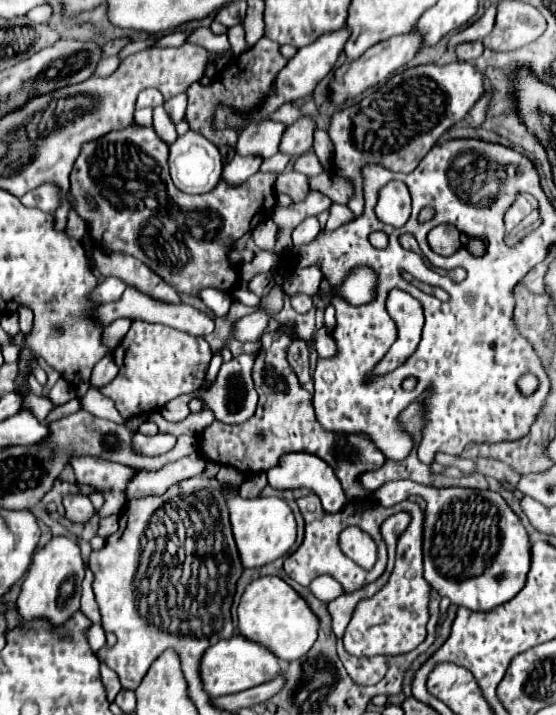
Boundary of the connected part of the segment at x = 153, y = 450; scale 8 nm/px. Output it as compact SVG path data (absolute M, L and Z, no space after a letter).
M137 433L133 437L133 445L135 445L135 451L143 453L143 455L163 455L167 453L169 449L173 449L177 443L177 437L175 435L163 435L163 433L157 433L153 437L147 437L147 435L141 435Z

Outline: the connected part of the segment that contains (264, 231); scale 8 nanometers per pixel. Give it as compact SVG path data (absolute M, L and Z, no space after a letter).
M268 218L259 224L251 233L252 239L260 248L260 251L264 250L273 252L277 226L271 218Z

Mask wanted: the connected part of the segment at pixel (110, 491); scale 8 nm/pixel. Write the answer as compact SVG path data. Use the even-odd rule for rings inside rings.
M77 457L69 459L69 465L75 471L77 483L87 483L97 487L105 497L105 507L99 511L99 517L109 517L121 511L125 505L125 485L137 473L137 469L97 459L97 457Z

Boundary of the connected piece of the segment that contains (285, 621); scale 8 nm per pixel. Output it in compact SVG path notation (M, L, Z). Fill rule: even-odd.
M259 577L251 581L239 603L239 631L247 639L265 645L279 659L293 661L305 655L317 641L319 619L311 607L281 577Z

